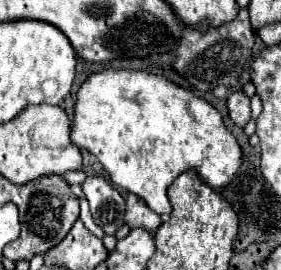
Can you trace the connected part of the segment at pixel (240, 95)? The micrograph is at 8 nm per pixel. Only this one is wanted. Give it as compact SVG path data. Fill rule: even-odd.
M239 90L239 92L233 92L229 98L227 98L227 108L229 108L229 116L231 120L237 124L237 126L245 126L249 120L251 120L251 98Z

